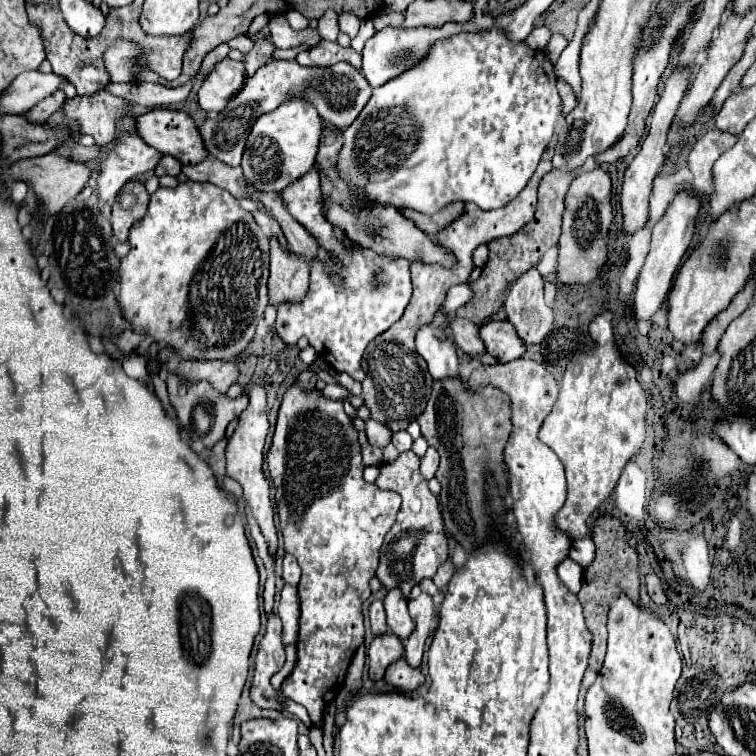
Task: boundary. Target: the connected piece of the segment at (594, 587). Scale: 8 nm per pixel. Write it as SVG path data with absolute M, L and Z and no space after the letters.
M601 515L593 527L593 541L595 541L595 559L583 571L583 585L577 593L579 603L583 605L583 615L587 621L589 631L593 633L591 655L589 655L589 669L599 671L603 665L605 649L607 649L607 609L611 599L619 593L629 595L635 603L639 603L639 575L637 575L637 553L627 543L627 531L619 519L611 515Z

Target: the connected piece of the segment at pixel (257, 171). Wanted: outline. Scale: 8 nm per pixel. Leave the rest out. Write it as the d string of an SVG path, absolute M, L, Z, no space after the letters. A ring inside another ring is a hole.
M293 95L287 97L275 111L263 113L251 127L241 159L243 173L259 191L283 191L313 167L321 129L323 121L311 103Z

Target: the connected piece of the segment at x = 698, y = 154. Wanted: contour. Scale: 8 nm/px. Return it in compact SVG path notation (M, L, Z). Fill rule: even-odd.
M707 131L689 153L689 169L693 173L693 191L711 195L711 167L731 145L735 145L737 135L723 131Z

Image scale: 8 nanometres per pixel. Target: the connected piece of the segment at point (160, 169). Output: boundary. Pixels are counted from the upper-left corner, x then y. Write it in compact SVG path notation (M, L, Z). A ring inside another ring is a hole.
M163 155L155 167L155 175L161 177L161 175L173 175L177 177L181 173L181 163L169 155Z

